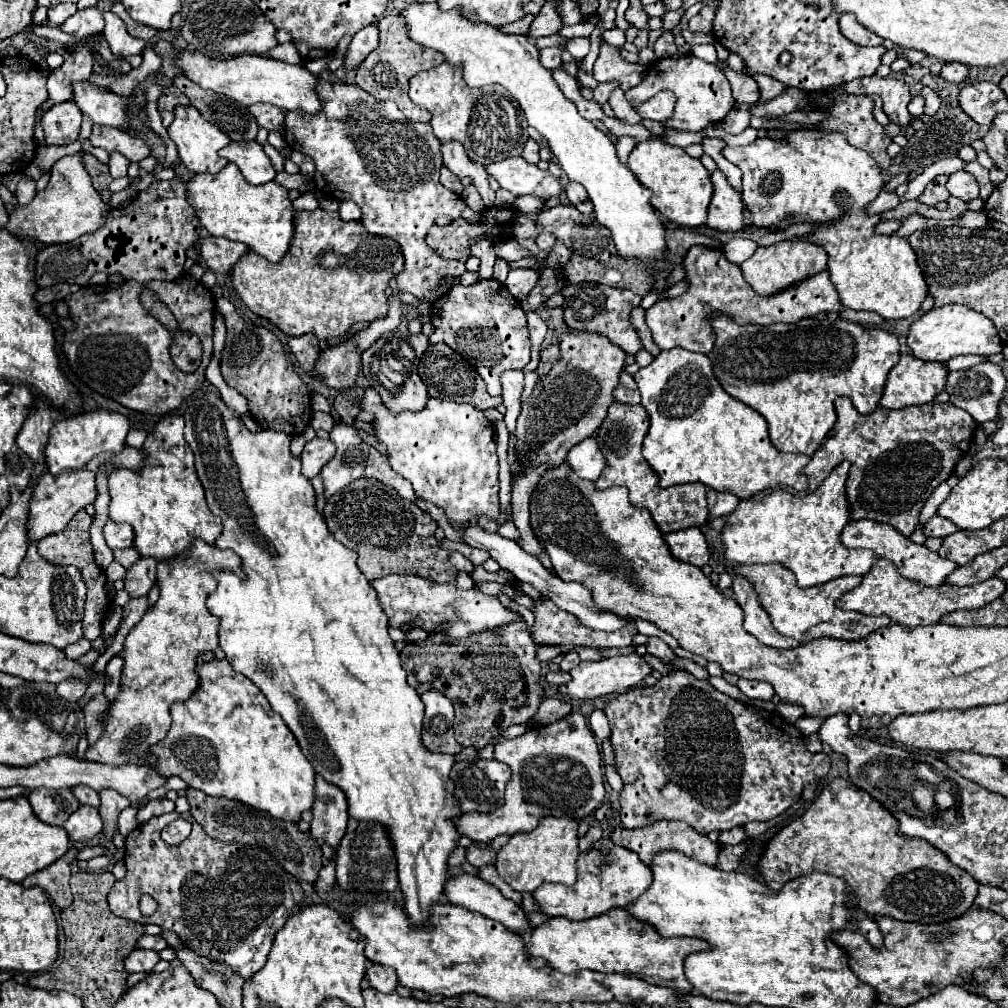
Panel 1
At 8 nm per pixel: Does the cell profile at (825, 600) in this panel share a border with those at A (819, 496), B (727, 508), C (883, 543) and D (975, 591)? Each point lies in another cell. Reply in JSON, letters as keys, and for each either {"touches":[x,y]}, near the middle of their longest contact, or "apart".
{"A":{"touches":[794,575]},"B":"apart","C":"apart","D":{"touches":[859,611]}}

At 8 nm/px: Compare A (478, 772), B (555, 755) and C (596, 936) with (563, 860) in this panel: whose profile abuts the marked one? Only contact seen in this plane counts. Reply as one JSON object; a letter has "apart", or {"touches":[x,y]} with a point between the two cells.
{"A":"apart","B":{"touches":[541,818]},"C":"apart"}

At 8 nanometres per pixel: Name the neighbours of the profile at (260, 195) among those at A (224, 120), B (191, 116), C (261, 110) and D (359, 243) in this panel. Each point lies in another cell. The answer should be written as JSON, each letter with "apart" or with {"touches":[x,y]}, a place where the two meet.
{"A":"apart","B":{"touches":[211,173]},"C":"apart","D":{"touches":[285,252]}}

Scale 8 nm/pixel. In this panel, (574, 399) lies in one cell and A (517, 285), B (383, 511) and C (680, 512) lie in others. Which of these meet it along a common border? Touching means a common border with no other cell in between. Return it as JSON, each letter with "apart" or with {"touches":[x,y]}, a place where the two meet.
{"A":"apart","B":"apart","C":{"touches":[605,417]}}

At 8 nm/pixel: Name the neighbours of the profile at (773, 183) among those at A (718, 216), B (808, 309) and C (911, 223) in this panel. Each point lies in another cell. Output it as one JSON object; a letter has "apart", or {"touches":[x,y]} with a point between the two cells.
{"A":{"touches":[743,199]},"B":{"touches":[834,286]},"C":{"touches":[901,237]}}

